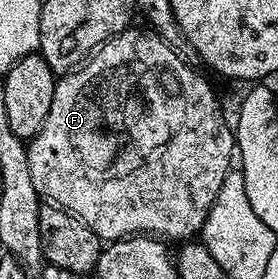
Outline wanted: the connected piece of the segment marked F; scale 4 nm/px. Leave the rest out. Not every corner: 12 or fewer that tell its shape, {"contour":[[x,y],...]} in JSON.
{"contour":[[128,28],[55,81],[39,199],[190,240],[231,173],[214,90]]}

